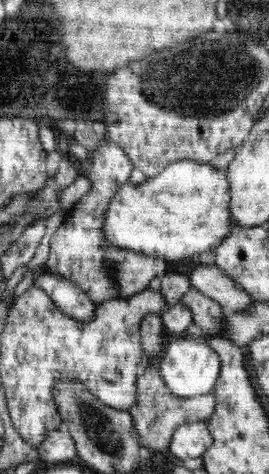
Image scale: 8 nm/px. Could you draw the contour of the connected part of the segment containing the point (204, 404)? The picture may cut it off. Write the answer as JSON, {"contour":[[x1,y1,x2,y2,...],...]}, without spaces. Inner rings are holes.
{"contour":[[157,365,148,366,144,374,136,380,136,388,137,401,128,408,128,413,134,419,140,445,151,452,166,449,178,426,206,421,214,412,214,392,187,399,176,397,162,380]]}

